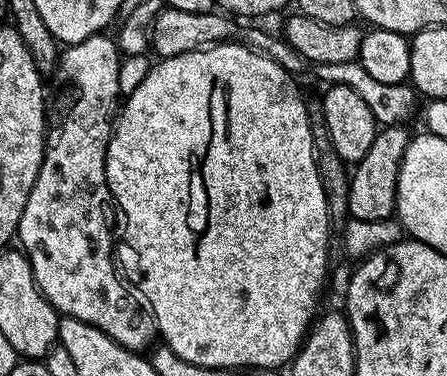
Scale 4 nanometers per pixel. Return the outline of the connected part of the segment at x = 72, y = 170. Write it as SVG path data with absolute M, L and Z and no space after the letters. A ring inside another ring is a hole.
M107 34L90 36L62 49L58 57L57 76L64 80L63 100L67 103L67 109L63 112L63 121L59 124L55 141L46 145L37 182L33 182L29 202L25 202L25 210L21 214L17 240L23 243L20 244L22 251L27 253L41 294L54 306L56 312L81 322L89 322L89 326L97 326L97 330L109 334L113 342L125 346L131 352L143 354L157 340L155 316L121 279L113 255L113 240L111 244L113 201L107 185L107 147L121 108L117 86L120 59L118 43L112 37L110 40Z

